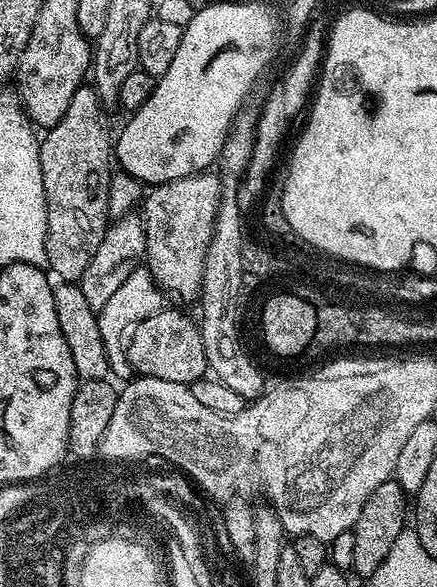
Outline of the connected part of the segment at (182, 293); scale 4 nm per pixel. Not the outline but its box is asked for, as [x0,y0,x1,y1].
[141,172,225,302]

